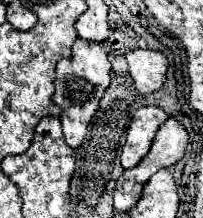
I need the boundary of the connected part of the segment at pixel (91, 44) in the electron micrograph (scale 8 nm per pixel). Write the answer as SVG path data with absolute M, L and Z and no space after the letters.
M77 37L73 43L73 52L70 59L61 59L56 65L55 77L55 103L61 105L65 111L61 113L61 125L63 125L63 137L67 145L73 149L83 143L83 137L87 133L91 119L98 111L99 99L107 91L111 83L111 63L107 59L103 43L97 41L85 41Z

